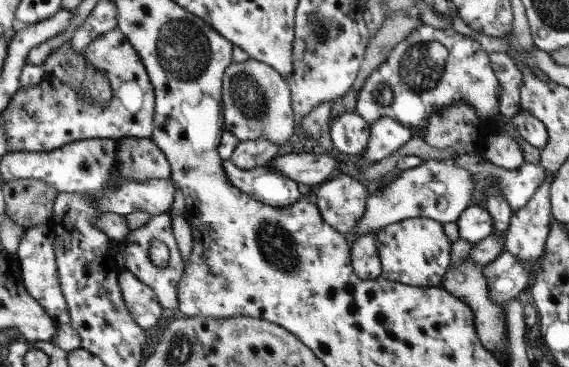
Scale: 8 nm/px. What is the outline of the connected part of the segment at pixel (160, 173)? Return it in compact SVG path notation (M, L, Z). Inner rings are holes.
M125 137L120 140L115 176L109 179L105 193L117 193L121 178L129 181L170 179L172 165L159 145L151 137Z

